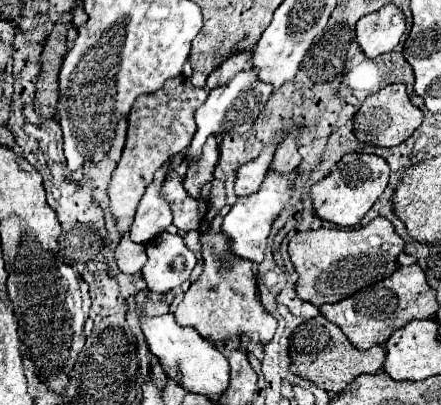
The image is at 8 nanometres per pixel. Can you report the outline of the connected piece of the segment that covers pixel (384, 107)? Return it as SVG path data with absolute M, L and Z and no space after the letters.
M390 84L364 100L364 104L360 106L360 110L354 116L354 134L364 144L392 148L392 146L402 144L406 138L410 138L420 124L422 124L422 112L410 104L406 86Z

